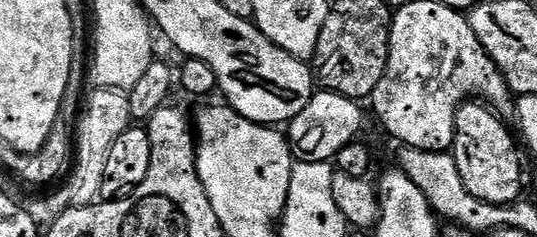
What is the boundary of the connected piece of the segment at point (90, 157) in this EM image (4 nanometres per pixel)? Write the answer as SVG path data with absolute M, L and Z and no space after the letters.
M91 88L91 93L86 97L86 106L78 117L78 137L76 133L76 152L72 157L72 168L69 170L70 179L65 186L71 192L71 202L75 209L84 209L87 205L95 204L99 200L104 183L104 166L108 164L108 155L112 152L112 143L124 135L126 129L131 128L132 118L130 115L129 96L121 89L99 89Z

